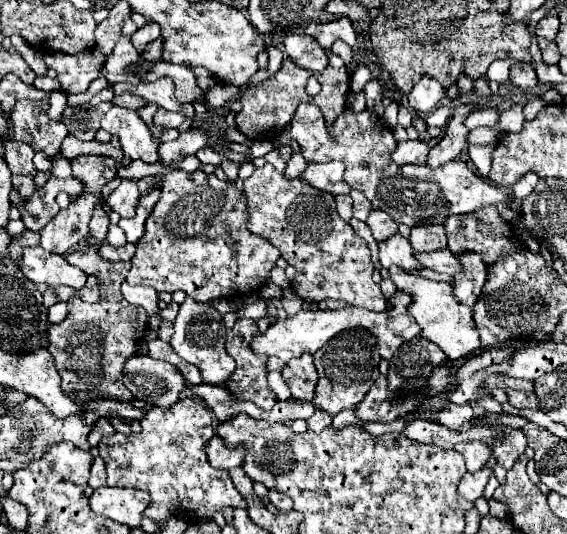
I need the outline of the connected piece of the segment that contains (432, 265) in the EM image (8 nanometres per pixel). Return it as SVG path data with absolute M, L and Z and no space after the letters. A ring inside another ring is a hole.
M440 249L440 251L432 251L432 253L416 253L414 251L414 257L420 261L422 267L428 267L432 271L446 273L446 275L460 273L460 261L450 249Z

